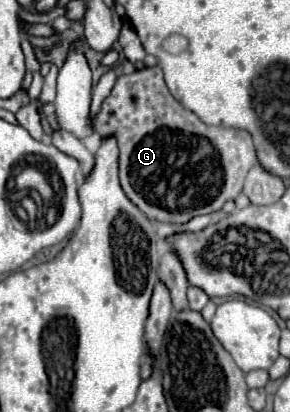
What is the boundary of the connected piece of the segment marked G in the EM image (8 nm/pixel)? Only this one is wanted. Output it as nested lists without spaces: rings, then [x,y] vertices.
[[[143,67],[141,71],[133,71],[131,75],[121,75],[111,91],[111,95],[103,101],[101,105],[101,111],[99,115],[95,117],[95,131],[101,135],[101,137],[107,137],[107,135],[115,135],[117,137],[117,143],[119,143],[119,179],[121,179],[121,187],[125,191],[125,195],[149,217],[149,219],[155,219],[155,221],[167,221],[167,223],[187,223],[191,217],[195,215],[203,215],[203,213],[213,213],[213,211],[221,211],[223,203],[227,199],[235,199],[243,187],[243,179],[247,175],[247,171],[255,165],[257,157],[255,157],[255,147],[253,147],[253,139],[247,131],[243,129],[229,129],[229,127],[221,127],[221,125],[207,125],[203,123],[193,111],[185,109],[167,89],[165,81],[163,81],[163,73],[159,71],[159,67]]]

